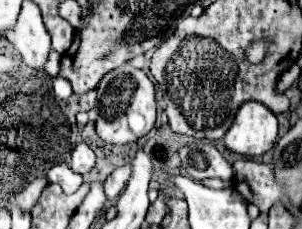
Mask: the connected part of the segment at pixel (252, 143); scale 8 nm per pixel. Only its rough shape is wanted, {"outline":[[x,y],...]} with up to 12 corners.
{"outline":[[258,101],[240,105],[224,135],[230,151],[260,157],[278,137],[276,115]]}

